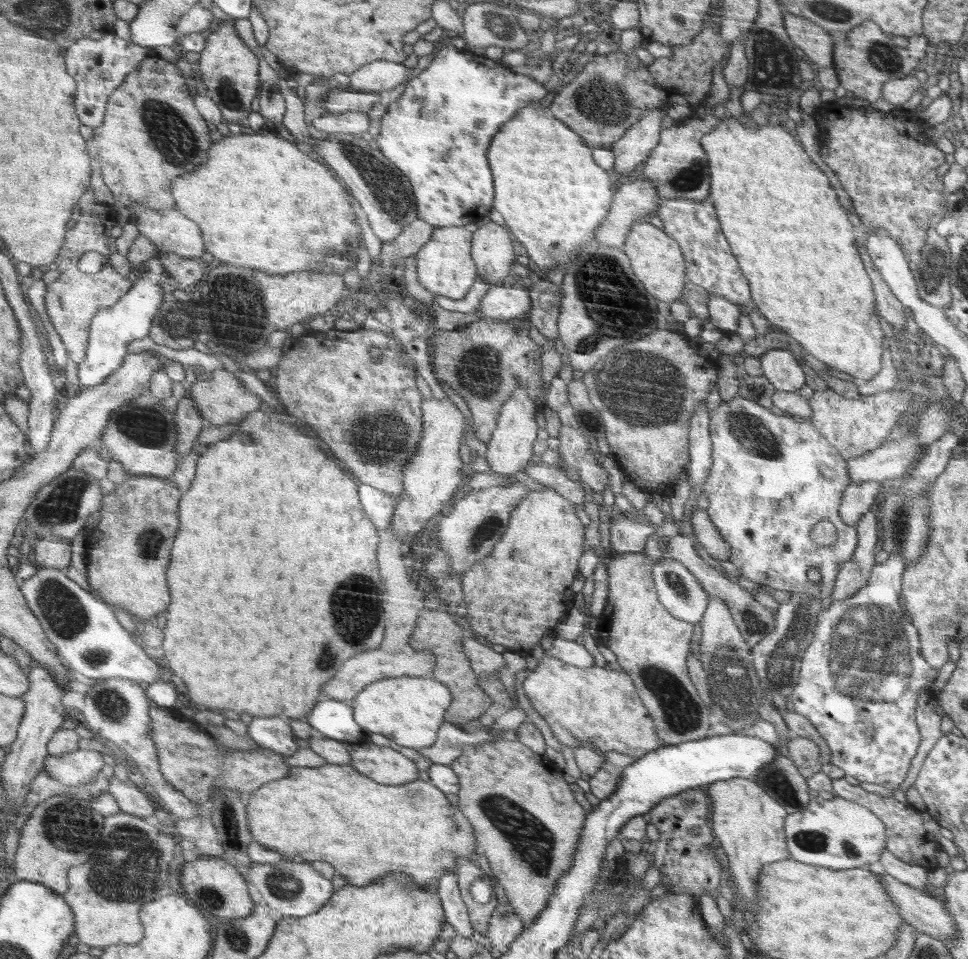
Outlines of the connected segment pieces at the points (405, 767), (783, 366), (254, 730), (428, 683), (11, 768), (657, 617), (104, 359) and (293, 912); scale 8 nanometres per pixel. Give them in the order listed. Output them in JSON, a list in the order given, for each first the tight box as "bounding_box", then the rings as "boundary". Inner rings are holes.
[{"bounding_box":[347,740,418,785],"boundary":[[[370,740],[347,743],[349,765],[380,784],[401,785],[418,779],[416,763],[388,746],[378,746]]]},{"bounding_box":[760,349,805,392],"boundary":[[[772,349],[760,359],[763,376],[777,391],[798,392],[805,386],[805,374],[794,354]]]},{"bounding_box":[247,716,300,756],"boundary":[[[276,716],[253,717],[247,725],[249,737],[264,747],[284,756],[293,755],[300,747],[294,741],[289,721]]]},{"bounding_box":[349,676,452,749],"boundary":[[[403,676],[380,679],[364,687],[349,703],[354,720],[367,734],[383,734],[400,746],[419,749],[435,743],[439,728],[446,722],[447,708],[452,699],[447,685],[431,676]]]},{"bounding_box":[3,664,71,810],"boundary":[[[37,664],[29,677],[31,678],[30,690],[22,696],[27,701],[27,714],[21,724],[19,739],[9,748],[3,770],[3,787],[7,792],[7,804],[20,810],[26,806],[26,798],[32,792],[32,784],[36,776],[46,766],[46,758],[52,755],[49,751],[49,744],[56,731],[70,726],[70,720],[66,719],[66,716],[71,712],[64,705],[68,688],[61,686],[57,678],[45,666]]]},{"bounding_box":[598,554,711,745],"boundary":[[[611,554],[607,561],[608,598],[598,622],[598,643],[602,643],[616,655],[616,666],[634,679],[635,688],[643,703],[654,718],[659,736],[666,745],[682,744],[688,741],[702,740],[711,735],[709,707],[694,688],[688,669],[690,638],[694,634],[694,624],[678,620],[670,614],[656,598],[656,588],[652,582],[652,559],[646,554]]]},{"bounding_box":[79,253,170,388],"boundary":[[[161,253],[148,261],[147,271],[140,277],[134,278],[135,286],[123,299],[120,299],[116,306],[102,309],[95,316],[91,326],[88,358],[79,366],[79,379],[83,388],[98,387],[111,379],[126,363],[130,355],[128,352],[130,343],[151,335],[160,309],[164,306],[166,299],[170,298],[170,287],[167,285],[167,273]]]},{"bounding_box":[243,858,336,917],"boundary":[[[282,858],[276,864],[252,863],[248,868],[243,868],[247,880],[262,894],[264,902],[282,912],[284,916],[305,917],[318,912],[324,904],[330,902],[336,893],[336,884],[316,868],[316,864],[302,861],[302,863],[285,860]]]}]

